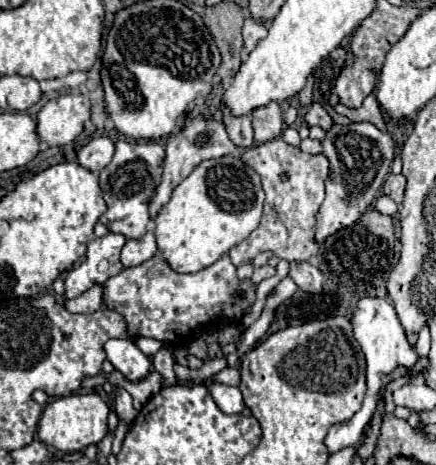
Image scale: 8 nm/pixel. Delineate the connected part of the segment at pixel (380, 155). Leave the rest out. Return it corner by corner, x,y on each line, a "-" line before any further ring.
349,123
349,125
333,125
325,139
321,141
323,155
329,159
329,177
325,181
325,201
319,207
317,225
315,225
315,241
321,243
335,231
353,225
373,203
377,193
381,191
389,167
395,153
393,139
379,131
373,123

